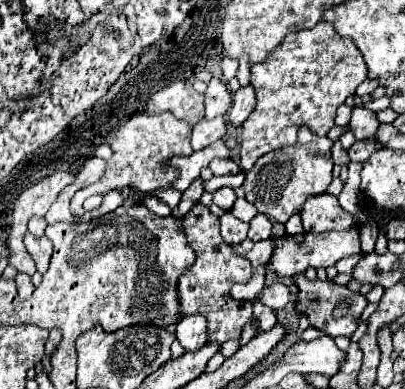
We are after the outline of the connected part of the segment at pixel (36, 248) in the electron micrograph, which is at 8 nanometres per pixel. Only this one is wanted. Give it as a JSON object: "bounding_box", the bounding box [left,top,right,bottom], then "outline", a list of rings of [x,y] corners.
{"bounding_box":[23,233,53,273],"outline":[[[27,233],[23,241],[27,245],[27,251],[31,253],[31,257],[37,263],[37,271],[39,273],[45,273],[47,271],[47,265],[49,265],[51,251],[53,251],[51,249],[51,241],[47,237],[35,237],[33,233]]]}

